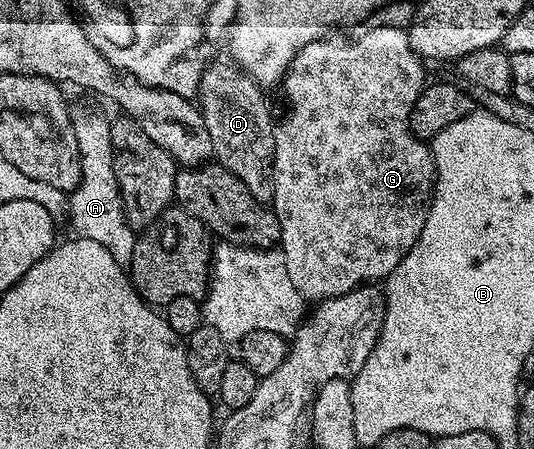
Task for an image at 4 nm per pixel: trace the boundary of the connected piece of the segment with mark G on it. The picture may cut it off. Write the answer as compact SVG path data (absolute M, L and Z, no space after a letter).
M377 27L362 30L362 32L358 39L326 37L311 41L311 45L303 45L303 49L299 49L299 53L289 62L289 67L285 70L283 88L285 87L285 99L289 102L289 112L286 113L285 120L282 123L280 120L273 129L275 149L273 150L271 209L277 214L279 221L281 230L279 250L285 257L285 268L291 277L291 285L295 285L295 289L306 301L339 297L362 285L388 279L395 265L399 265L399 261L407 257L411 245L419 241L429 212L429 201L433 198L435 172L432 150L422 140L415 138L409 128L411 109L427 86L425 71L421 68L422 60L411 49L408 30Z

